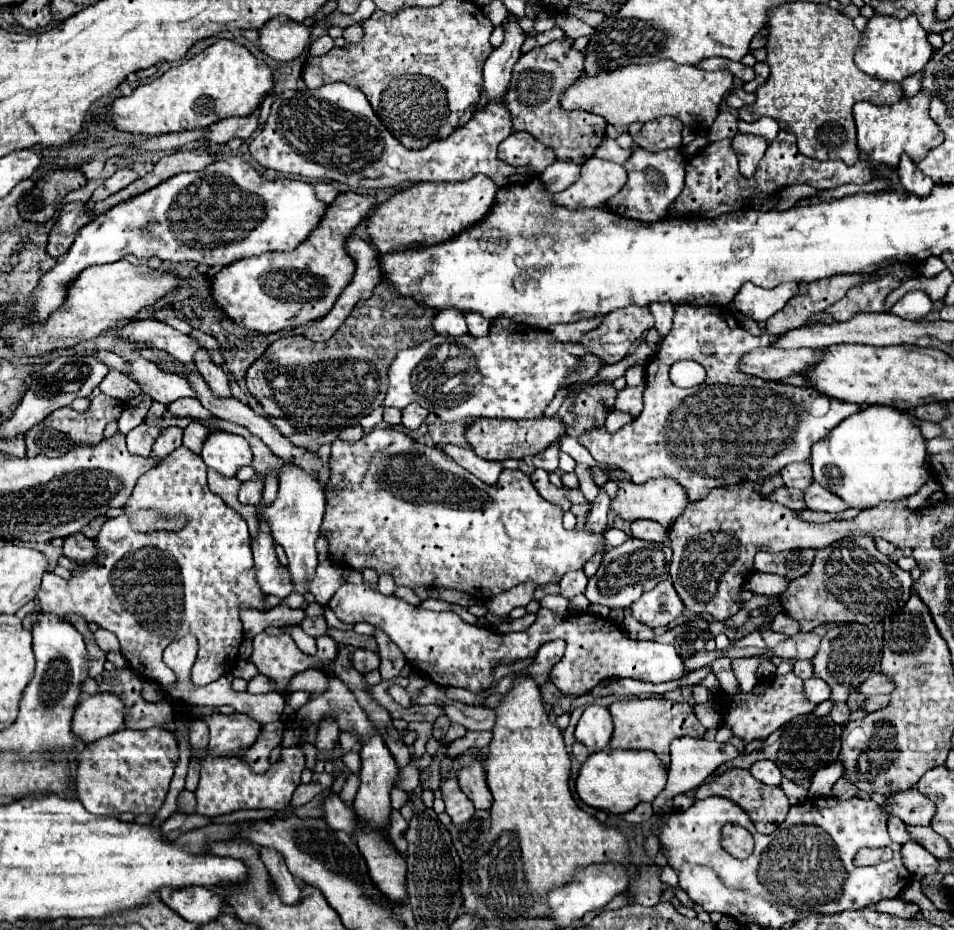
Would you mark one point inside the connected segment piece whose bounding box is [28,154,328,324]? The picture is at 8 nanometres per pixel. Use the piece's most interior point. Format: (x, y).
(226, 212)

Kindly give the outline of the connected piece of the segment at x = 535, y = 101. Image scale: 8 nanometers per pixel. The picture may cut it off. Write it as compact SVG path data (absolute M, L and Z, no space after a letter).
M562 38L542 48L520 56L514 66L512 80L504 98L512 116L514 130L522 130L538 138L544 146L550 146L558 160L572 160L584 164L602 142L606 132L606 120L586 110L562 110L560 96L580 78L584 70L584 56L572 48L572 38Z

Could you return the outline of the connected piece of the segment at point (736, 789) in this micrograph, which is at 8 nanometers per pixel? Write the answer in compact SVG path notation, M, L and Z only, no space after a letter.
M740 768L730 770L718 778L708 778L702 786L698 786L696 798L710 798L710 796L722 796L722 798L736 802L750 816L750 820L762 834L770 834L772 830L776 830L776 826L780 826L784 822L784 818L790 810L788 796L784 794L784 790L780 786L766 786L766 784L758 782L750 774L750 770L740 770Z

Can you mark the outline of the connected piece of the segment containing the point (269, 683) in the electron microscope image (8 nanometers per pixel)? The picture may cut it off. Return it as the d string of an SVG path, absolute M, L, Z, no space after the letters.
M258 674L248 682L248 692L252 694L264 694L264 692L276 692L276 682L266 678L264 674Z

